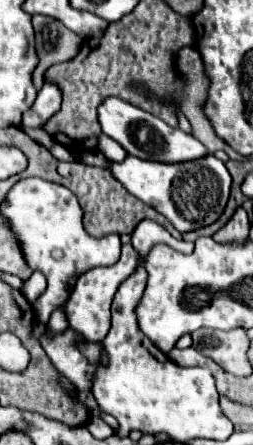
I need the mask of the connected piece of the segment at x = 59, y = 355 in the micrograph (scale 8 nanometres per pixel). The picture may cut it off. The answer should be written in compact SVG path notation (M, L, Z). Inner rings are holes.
M47 330L41 336L43 350L47 352L53 366L65 374L71 382L79 386L79 390L89 388L89 374L93 374L93 366L81 358L81 352L77 350L77 342L83 338L79 334L73 334L73 330L65 330L53 338L47 338Z

